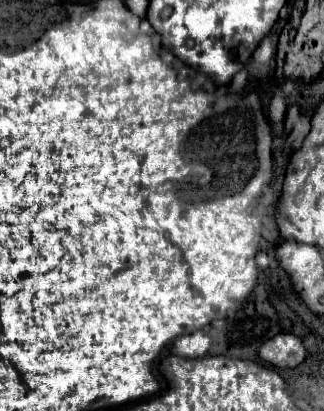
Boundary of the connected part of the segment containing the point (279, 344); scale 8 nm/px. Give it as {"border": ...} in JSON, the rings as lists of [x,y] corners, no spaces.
{"border":[[[278,334],[272,340],[266,340],[258,348],[258,358],[264,364],[272,364],[276,368],[296,368],[302,364],[306,356],[306,348],[300,338],[292,334]]]}

